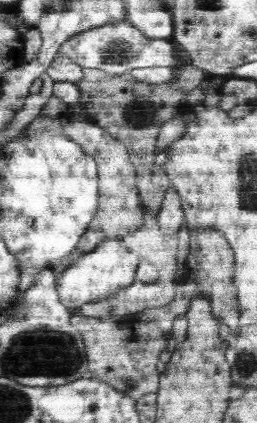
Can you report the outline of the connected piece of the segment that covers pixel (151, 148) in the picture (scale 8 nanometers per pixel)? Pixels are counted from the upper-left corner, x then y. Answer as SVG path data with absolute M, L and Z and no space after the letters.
M192 63L177 69L176 78L168 84L151 84L133 77L130 72L118 76L110 76L104 71L83 68L84 76L76 83L79 89L77 103L80 109L87 113L87 117L104 127L111 135L120 139L126 149L130 162L136 170L136 182L140 197L150 213L158 213L161 199L167 191L169 176L166 166L156 162L160 148L158 137L161 126L169 121L179 107L185 104L189 90L198 87L209 73Z

